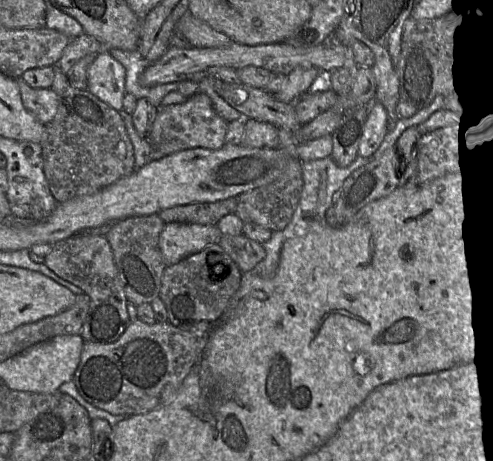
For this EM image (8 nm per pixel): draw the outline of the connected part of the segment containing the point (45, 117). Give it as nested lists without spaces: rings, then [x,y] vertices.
[[[22,77],[16,78],[24,107],[38,121],[48,125],[56,116],[59,99],[52,88],[36,89],[28,85]]]

